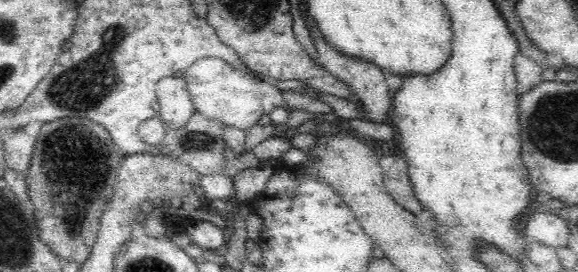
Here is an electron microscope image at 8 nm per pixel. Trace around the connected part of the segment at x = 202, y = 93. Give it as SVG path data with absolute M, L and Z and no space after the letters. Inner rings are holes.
M202 57L194 61L183 73L194 108L206 119L211 119L226 127L248 131L255 126L265 114L269 115L274 108L288 109L283 102L281 91L271 84L257 81L230 63L218 57Z

